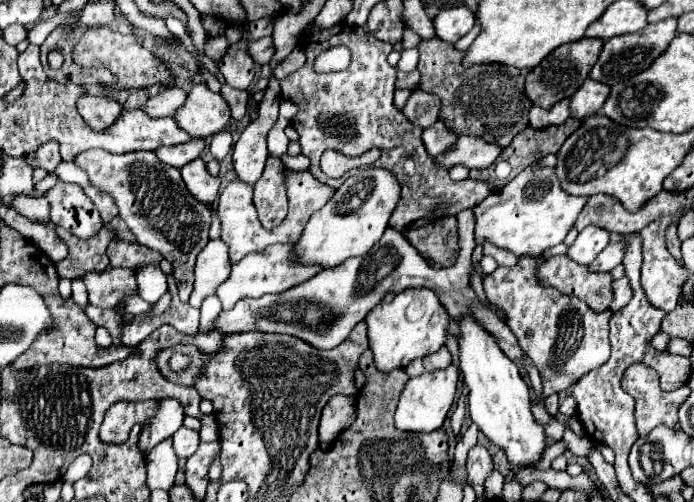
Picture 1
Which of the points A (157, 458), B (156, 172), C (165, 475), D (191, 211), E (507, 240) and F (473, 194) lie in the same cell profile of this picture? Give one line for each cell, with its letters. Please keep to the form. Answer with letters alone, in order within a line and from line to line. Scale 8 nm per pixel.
A C
B D
E
F

